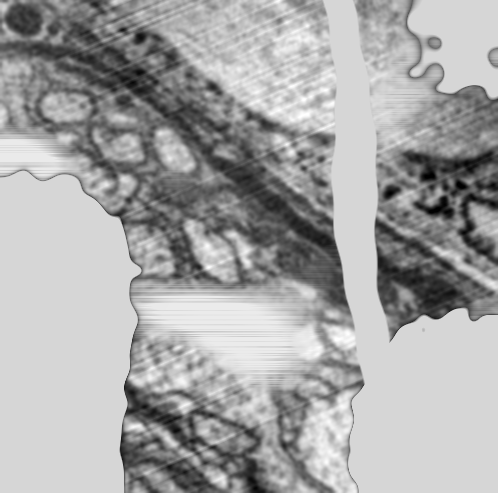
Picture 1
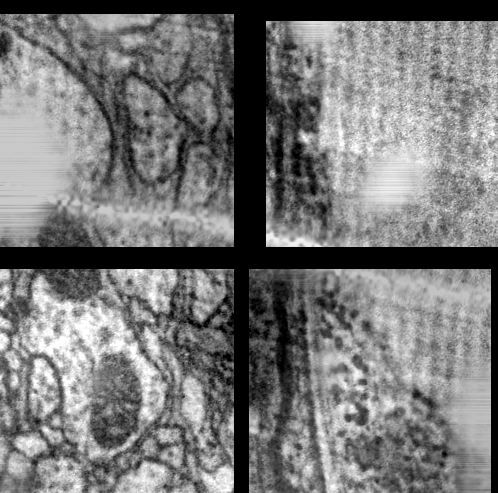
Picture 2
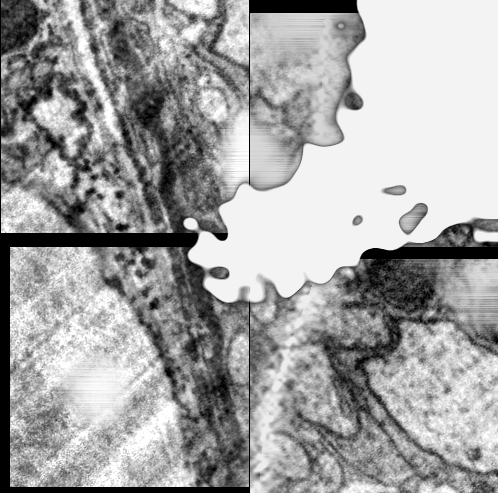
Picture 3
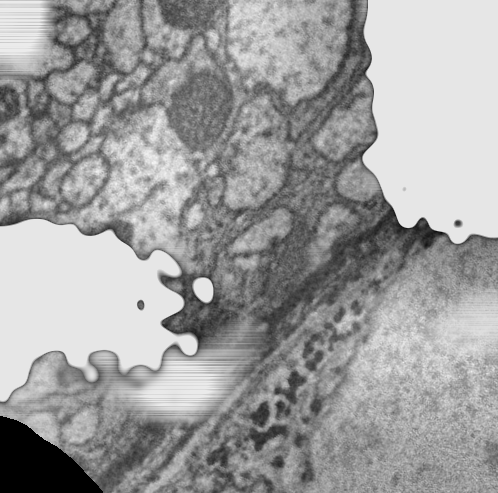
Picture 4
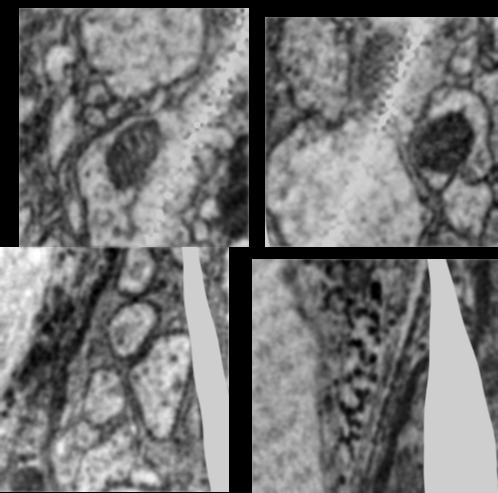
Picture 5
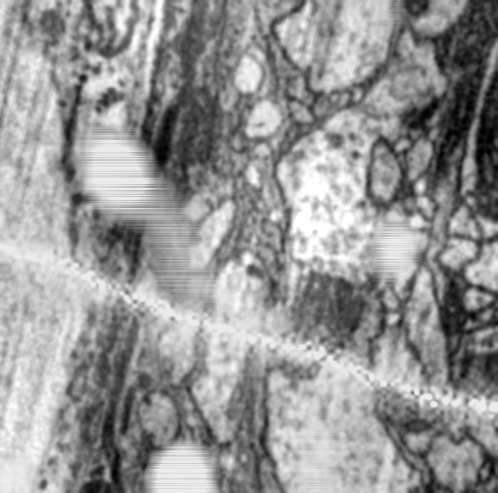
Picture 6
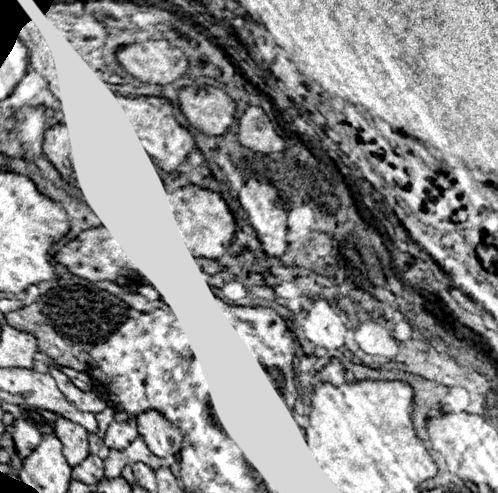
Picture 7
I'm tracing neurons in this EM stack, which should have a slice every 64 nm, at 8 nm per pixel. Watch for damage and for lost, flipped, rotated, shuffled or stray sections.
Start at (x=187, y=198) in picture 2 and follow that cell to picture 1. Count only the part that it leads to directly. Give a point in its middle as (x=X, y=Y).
(x=124, y=147)

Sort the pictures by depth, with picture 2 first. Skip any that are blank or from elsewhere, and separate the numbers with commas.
2, 5, 4, 7, 6, 3, 1

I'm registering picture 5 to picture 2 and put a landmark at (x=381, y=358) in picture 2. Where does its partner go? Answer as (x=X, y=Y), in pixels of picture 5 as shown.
(x=326, y=373)

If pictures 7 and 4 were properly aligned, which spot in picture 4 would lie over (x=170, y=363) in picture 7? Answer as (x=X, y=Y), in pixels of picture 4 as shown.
(x=148, y=189)

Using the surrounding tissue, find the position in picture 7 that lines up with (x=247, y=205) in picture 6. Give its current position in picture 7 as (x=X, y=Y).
(x=261, y=271)

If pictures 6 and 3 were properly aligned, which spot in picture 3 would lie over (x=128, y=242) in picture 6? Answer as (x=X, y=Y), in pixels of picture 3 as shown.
(x=200, y=313)

